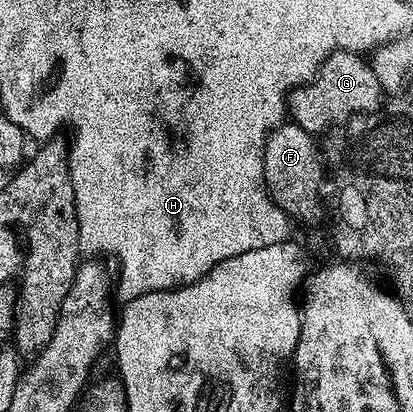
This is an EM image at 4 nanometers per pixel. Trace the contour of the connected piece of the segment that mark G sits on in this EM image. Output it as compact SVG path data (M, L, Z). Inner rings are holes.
M337 50L326 57L326 63L317 78L290 91L288 114L300 128L315 136L321 136L325 130L338 125L341 127L355 116L381 111L382 98L384 99L382 85L380 80L376 80L376 72L369 61L361 53Z

